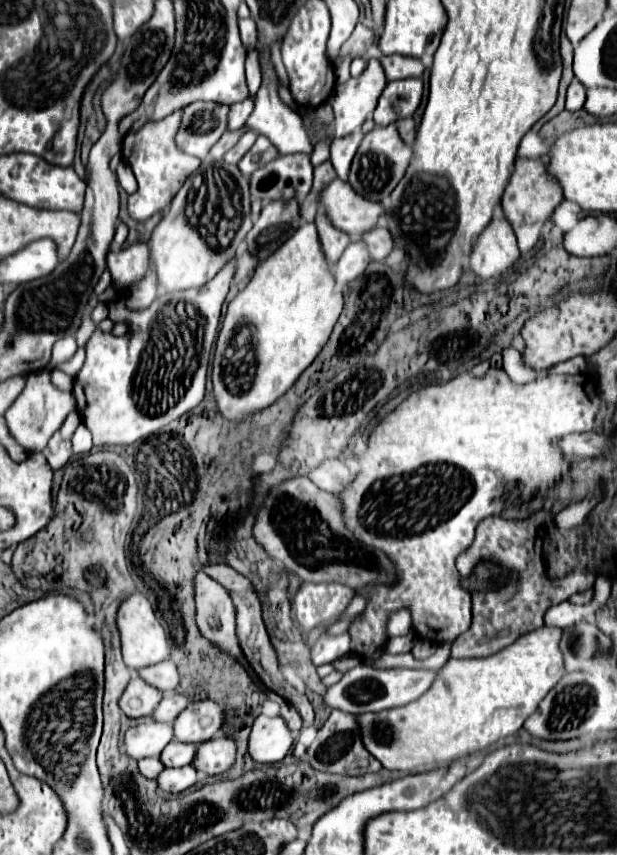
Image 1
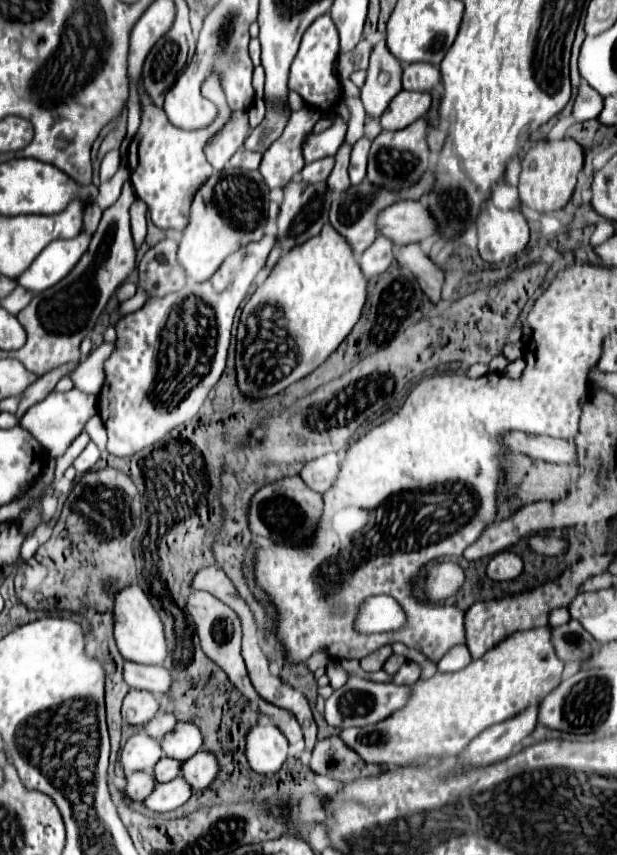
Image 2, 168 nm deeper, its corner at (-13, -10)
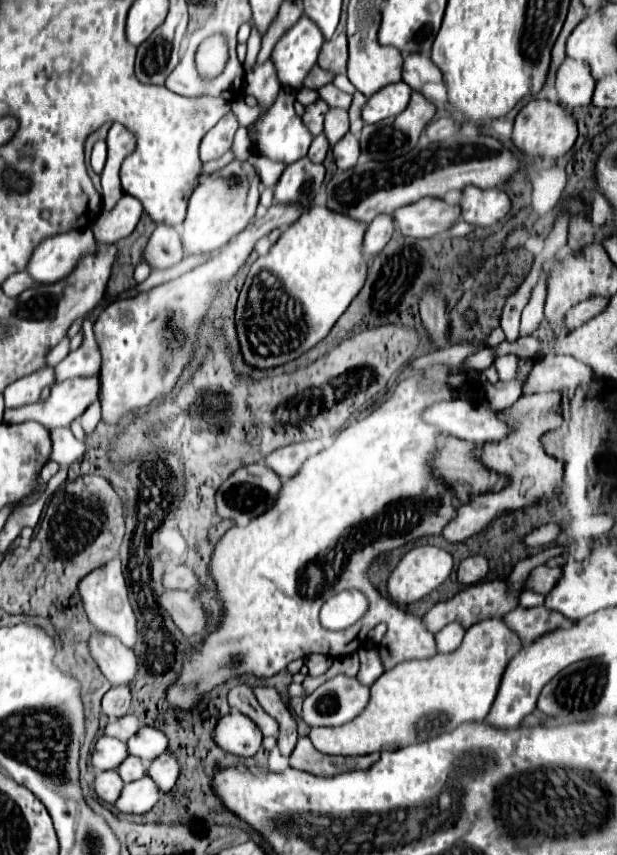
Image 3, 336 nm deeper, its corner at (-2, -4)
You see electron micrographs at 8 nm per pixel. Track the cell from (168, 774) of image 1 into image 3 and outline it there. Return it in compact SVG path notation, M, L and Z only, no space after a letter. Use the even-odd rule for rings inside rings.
M139 778L123 786L121 796L113 806L123 814L145 814L157 804L159 796L161 794L155 790L155 782L151 782L151 778Z

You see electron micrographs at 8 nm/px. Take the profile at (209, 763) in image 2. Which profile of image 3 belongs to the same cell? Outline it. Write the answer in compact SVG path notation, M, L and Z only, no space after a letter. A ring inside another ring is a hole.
M161 754L159 758L155 758L149 768L147 768L147 776L157 784L157 788L161 792L169 792L179 776L179 762L175 762L173 754Z

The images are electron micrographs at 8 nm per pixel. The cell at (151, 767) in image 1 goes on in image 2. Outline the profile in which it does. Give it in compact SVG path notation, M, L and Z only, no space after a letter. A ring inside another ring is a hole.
M134 772L128 776L128 786L126 786L126 794L136 800L142 802L146 800L146 796L154 790L156 786L156 778L152 772Z

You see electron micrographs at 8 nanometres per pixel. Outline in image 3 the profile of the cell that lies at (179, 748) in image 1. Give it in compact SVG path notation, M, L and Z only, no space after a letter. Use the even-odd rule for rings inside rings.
M127 756L127 758L119 764L117 772L119 772L119 776L121 776L123 782L133 782L133 780L143 778L145 772L147 772L147 768L145 768L143 762L139 762L139 758L131 758L131 756Z

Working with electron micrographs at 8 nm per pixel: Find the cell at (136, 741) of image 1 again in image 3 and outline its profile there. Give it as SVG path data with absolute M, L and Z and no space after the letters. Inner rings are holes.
M101 736L101 738L97 738L95 748L91 752L91 764L97 772L115 770L119 766L119 762L123 762L125 756L127 756L125 742Z

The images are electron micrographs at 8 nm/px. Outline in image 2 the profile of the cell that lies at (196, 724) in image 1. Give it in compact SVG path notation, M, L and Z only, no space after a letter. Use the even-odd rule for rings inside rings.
M178 722L174 732L162 740L162 748L166 748L166 756L176 760L188 760L194 756L204 744L204 736L194 722Z

